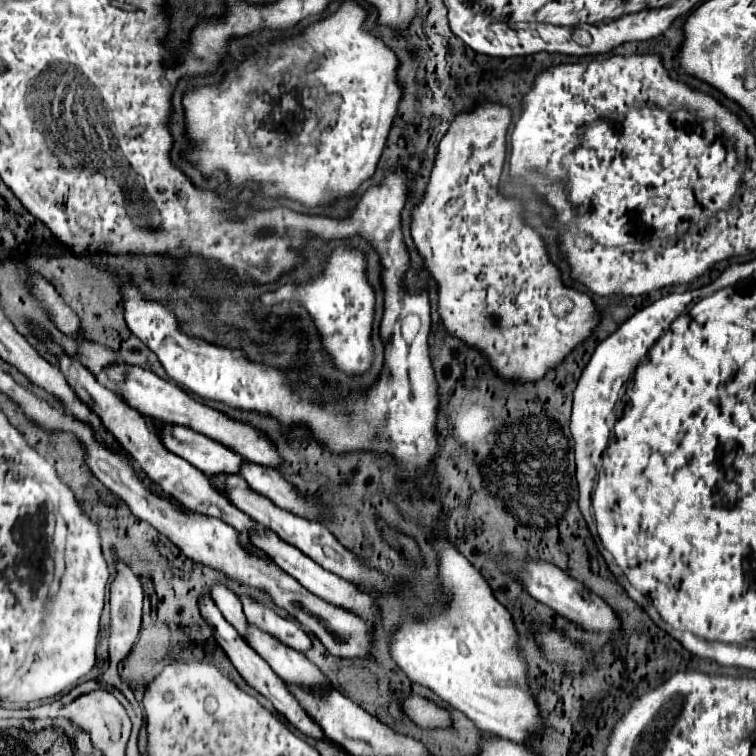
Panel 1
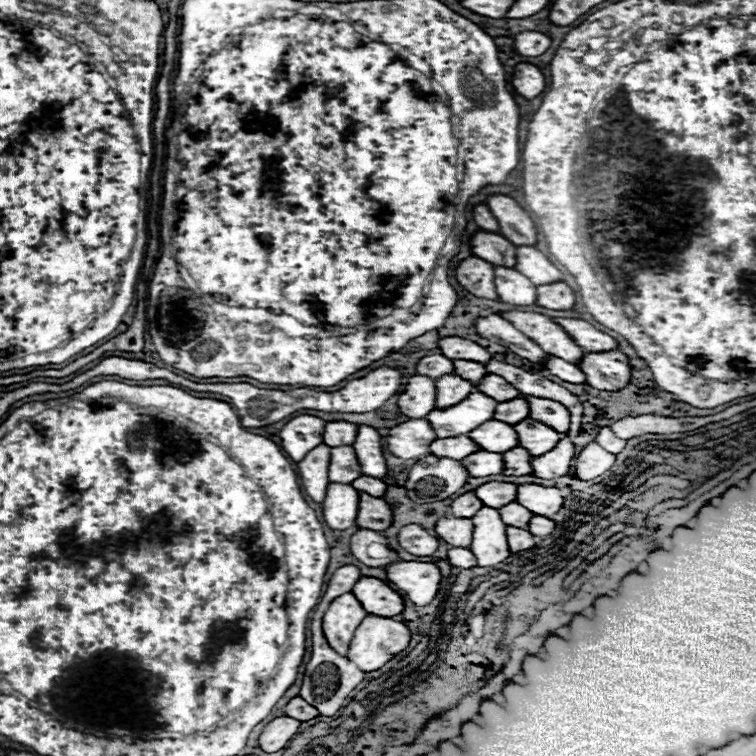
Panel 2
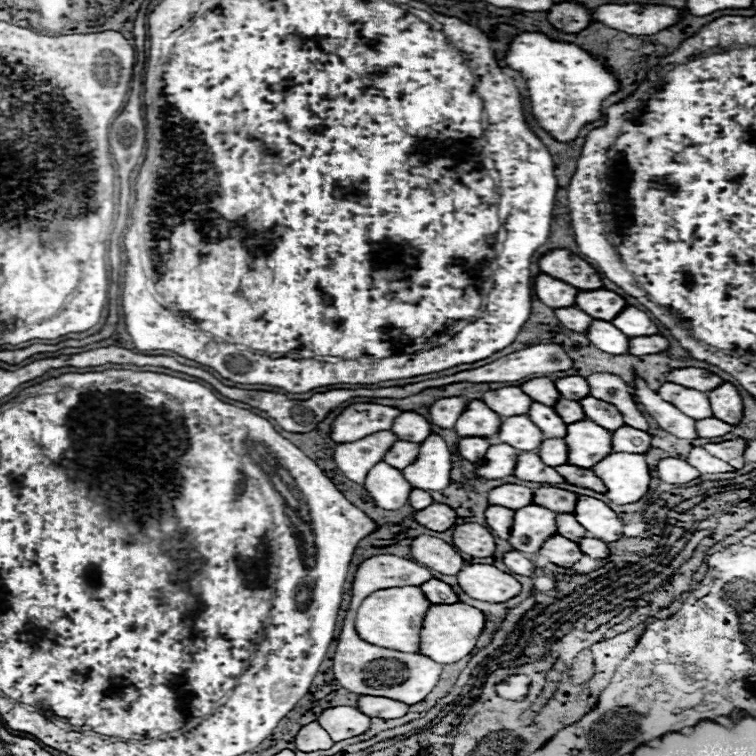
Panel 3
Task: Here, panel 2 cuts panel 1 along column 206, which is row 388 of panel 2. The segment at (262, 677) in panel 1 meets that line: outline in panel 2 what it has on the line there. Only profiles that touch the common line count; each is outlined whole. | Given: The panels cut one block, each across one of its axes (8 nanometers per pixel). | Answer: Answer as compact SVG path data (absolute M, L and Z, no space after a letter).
M620 350L604 354L586 354L580 366L586 378L590 378L590 386L598 390L616 392L626 388L632 380L630 358Z

